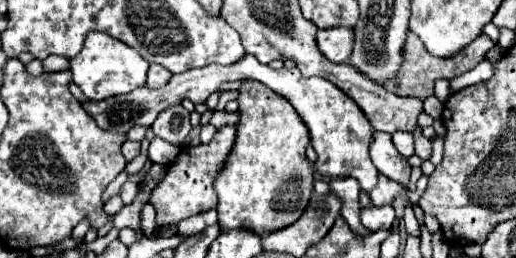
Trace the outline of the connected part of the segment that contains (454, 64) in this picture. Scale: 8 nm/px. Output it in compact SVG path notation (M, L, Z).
M411 32L411 34L405 38L403 64L401 64L399 74L395 74L395 78L391 78L389 82L383 82L383 86L385 86L385 90L389 90L389 92L393 92L393 94L397 94L397 96L417 96L417 98L425 100L427 96L433 94L433 82L435 82L437 78L447 78L447 80L451 80L451 78L455 78L455 76L459 76L459 74L463 74L463 72L467 72L467 70L473 70L493 46L495 46L495 42L493 42L489 36L481 34L481 36L477 36L465 50L461 50L461 54L457 54L457 56L453 56L453 58L433 58L433 56L425 50L425 46L421 46L421 40L417 38L417 34Z

